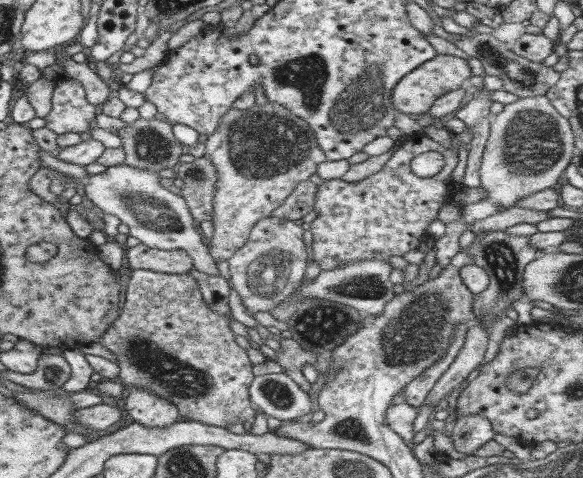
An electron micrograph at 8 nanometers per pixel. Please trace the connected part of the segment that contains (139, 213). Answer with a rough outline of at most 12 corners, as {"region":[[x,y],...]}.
{"region":[[124,163],[81,190],[140,244],[217,274],[179,195]]}

